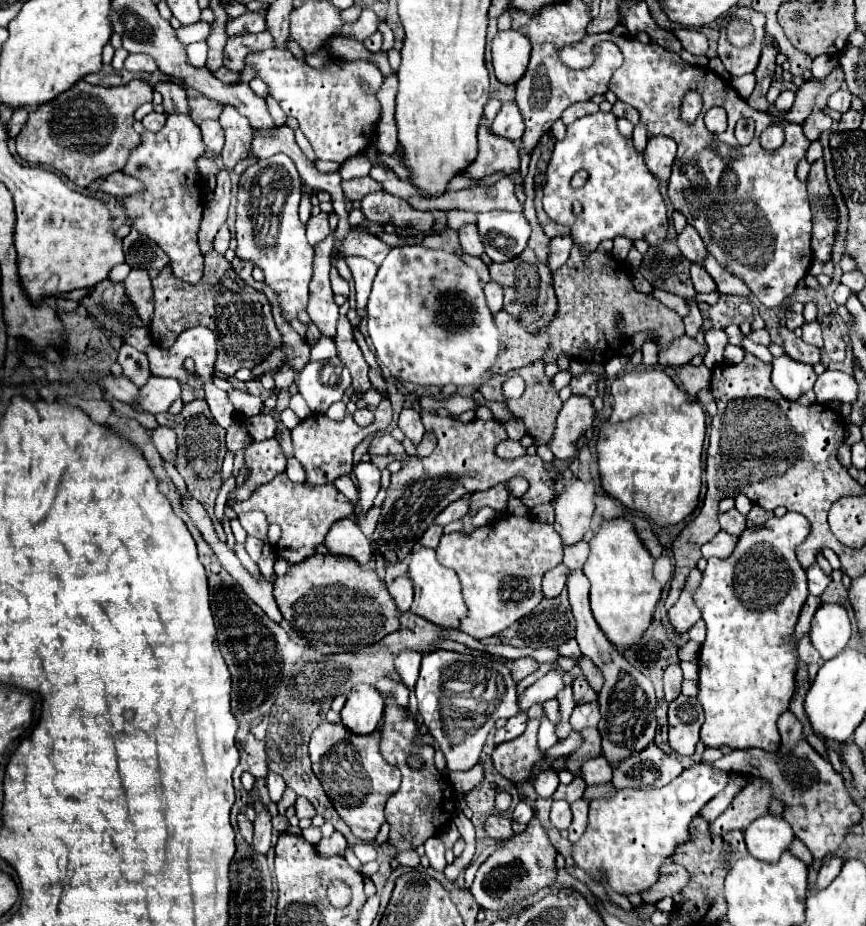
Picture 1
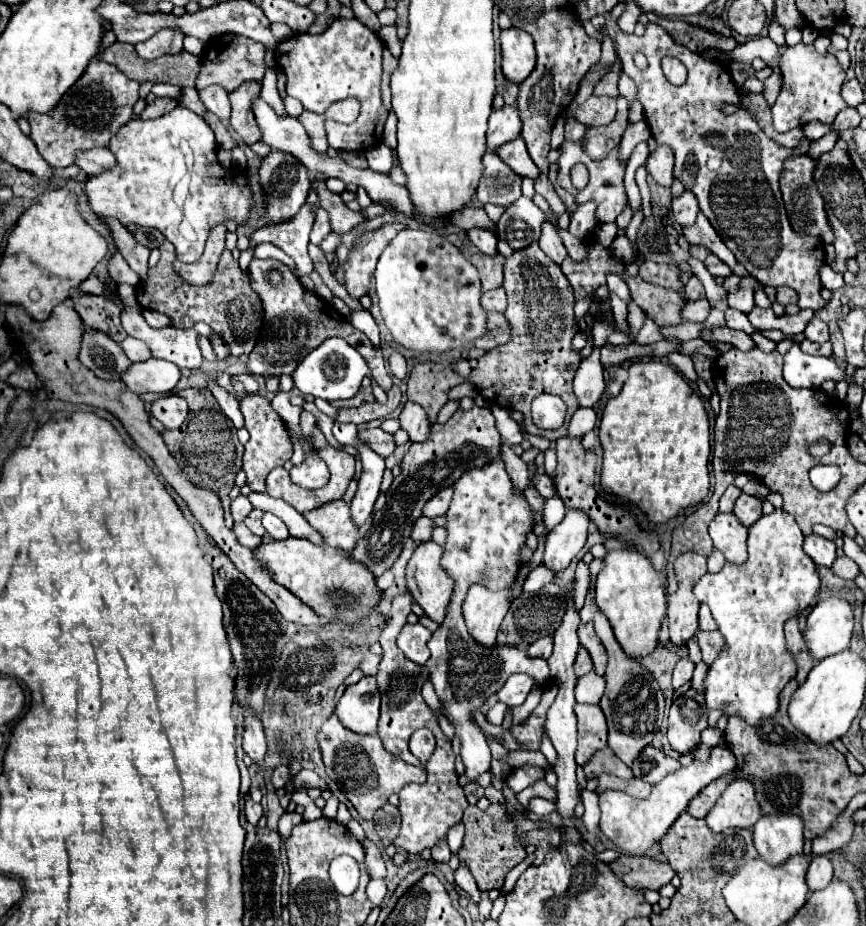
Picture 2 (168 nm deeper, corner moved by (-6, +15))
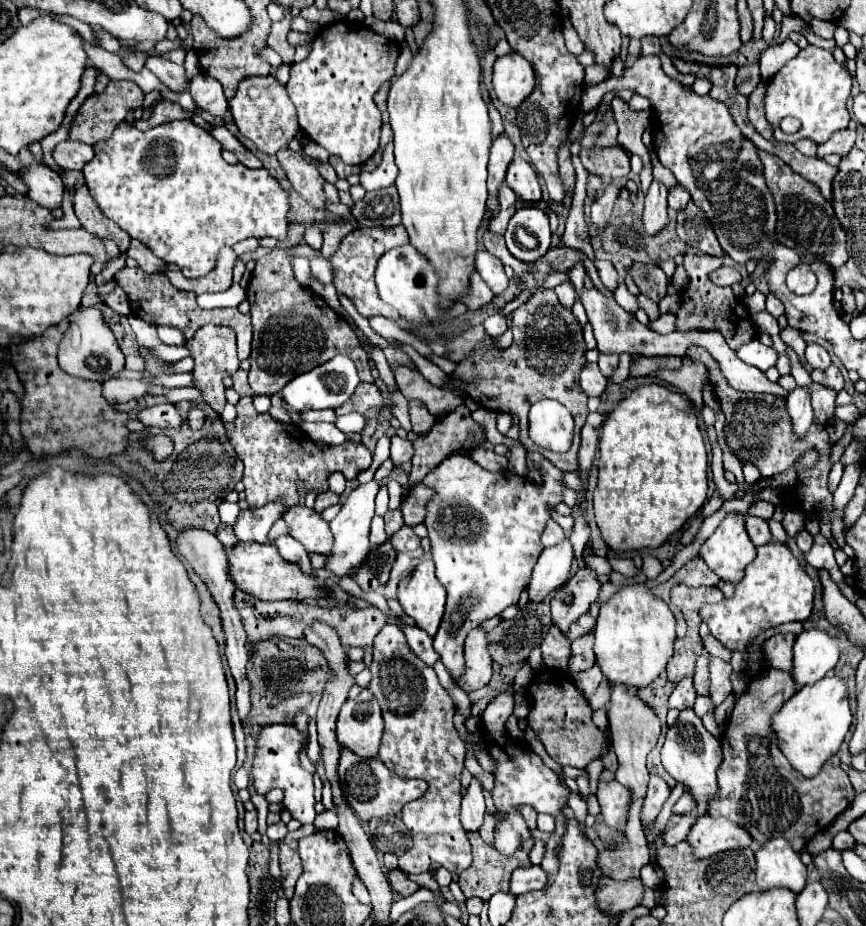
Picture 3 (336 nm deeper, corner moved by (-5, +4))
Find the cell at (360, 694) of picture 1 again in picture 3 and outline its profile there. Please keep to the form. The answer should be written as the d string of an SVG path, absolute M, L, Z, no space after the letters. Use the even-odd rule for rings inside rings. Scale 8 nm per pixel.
M362 689L356 699L348 699L342 705L336 723L336 735L342 745L354 751L358 757L376 757L382 737L384 721L378 701L368 689Z

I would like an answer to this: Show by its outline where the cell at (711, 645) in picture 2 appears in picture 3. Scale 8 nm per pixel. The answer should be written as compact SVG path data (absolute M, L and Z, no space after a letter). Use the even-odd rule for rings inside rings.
M708 655L708 667L710 667L710 697L714 705L720 705L732 693L732 681L730 681L732 665L724 659Z

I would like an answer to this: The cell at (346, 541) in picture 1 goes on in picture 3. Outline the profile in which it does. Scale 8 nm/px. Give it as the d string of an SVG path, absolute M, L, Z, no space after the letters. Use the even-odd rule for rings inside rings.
M294 505L284 513L284 521L290 525L290 535L298 539L306 551L312 553L330 553L334 545L334 535L330 531L330 523L322 519L322 515L306 505Z

